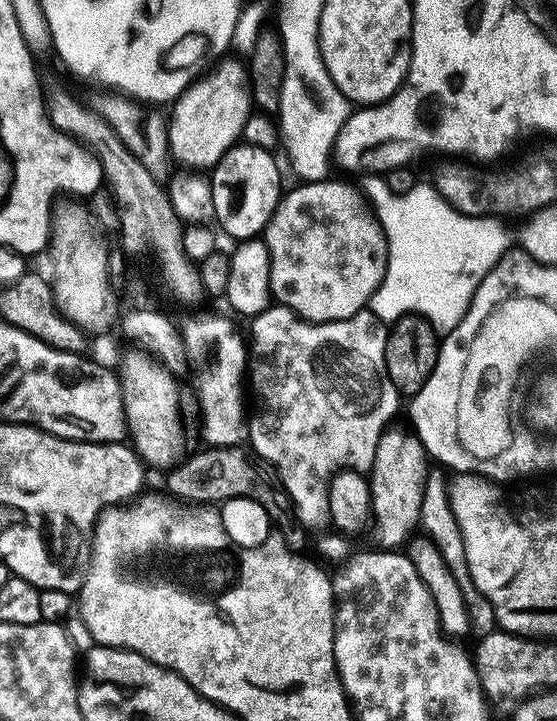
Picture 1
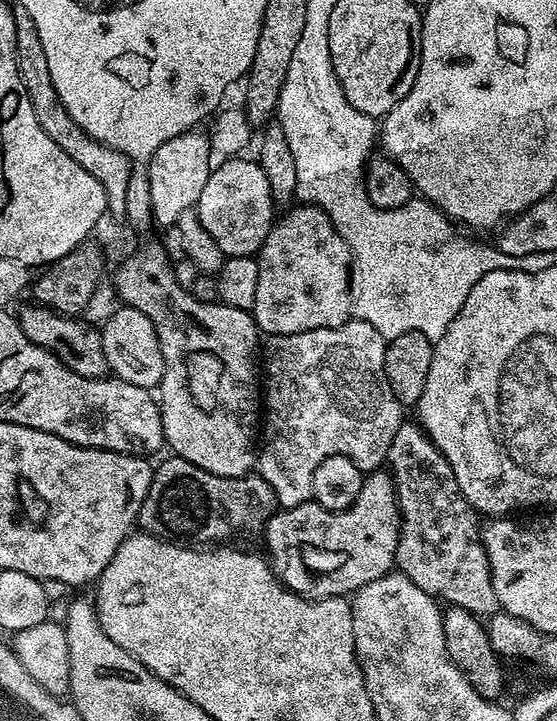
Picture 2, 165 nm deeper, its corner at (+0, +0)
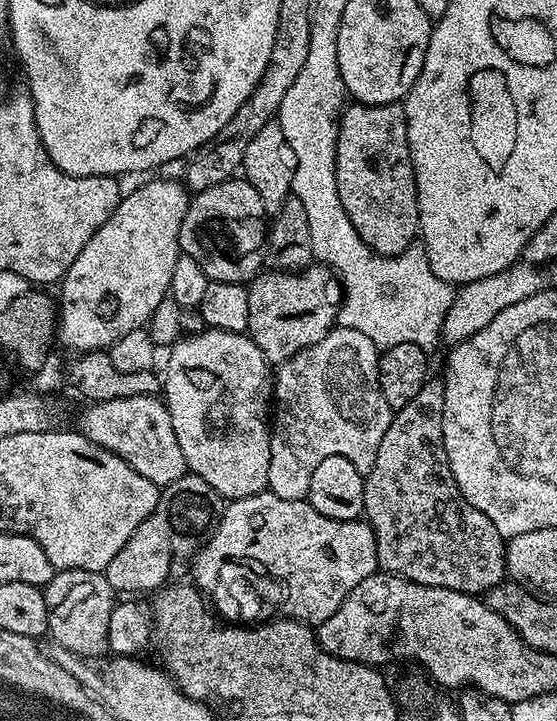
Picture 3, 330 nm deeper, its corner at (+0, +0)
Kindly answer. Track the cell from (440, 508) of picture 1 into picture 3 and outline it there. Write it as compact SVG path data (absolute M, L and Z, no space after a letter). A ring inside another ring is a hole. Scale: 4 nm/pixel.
M429 378L422 386L422 390L418 390L418 394L414 394L414 398L410 398L410 402L406 402L406 406L395 409L390 426L386 430L386 435L382 437L382 443L378 446L378 458L374 458L374 466L364 478L364 516L368 521L368 525L374 530L376 562L383 571L390 572L393 576L406 578L410 582L418 582L422 586L458 590L459 592L465 592L467 596L479 597L481 594L486 594L494 586L505 583L506 558L504 557L504 550L506 537L498 534L494 522L490 522L490 518L486 518L486 514L482 514L482 510L470 506L470 502L466 502L462 490L458 490L458 482L454 482L454 474L450 470L450 462L446 458L446 446L442 434L443 417L444 381L440 378Z

